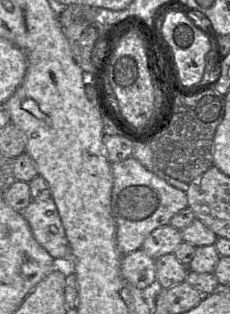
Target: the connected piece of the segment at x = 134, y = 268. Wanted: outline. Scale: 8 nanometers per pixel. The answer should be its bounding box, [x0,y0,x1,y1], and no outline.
[121,249,156,289]

